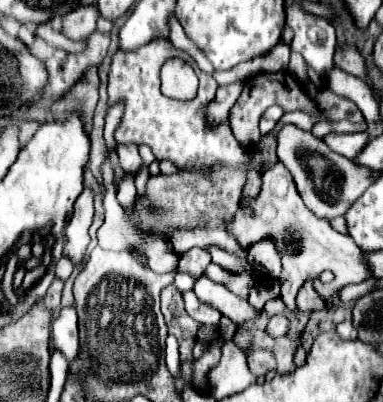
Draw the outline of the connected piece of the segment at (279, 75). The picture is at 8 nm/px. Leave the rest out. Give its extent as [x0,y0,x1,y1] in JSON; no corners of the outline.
[232,72,320,146]

